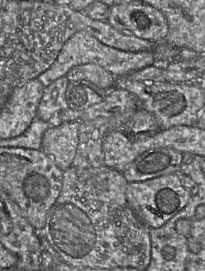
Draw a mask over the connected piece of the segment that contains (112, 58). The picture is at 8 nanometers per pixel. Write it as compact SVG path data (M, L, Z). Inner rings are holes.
M80 31L76 32L65 42L54 63L37 78L46 87L56 79L66 76L68 71L74 66L87 63L97 64L112 73L115 77L122 77L147 66L154 65L155 59L153 51L122 51L101 43L87 32Z

